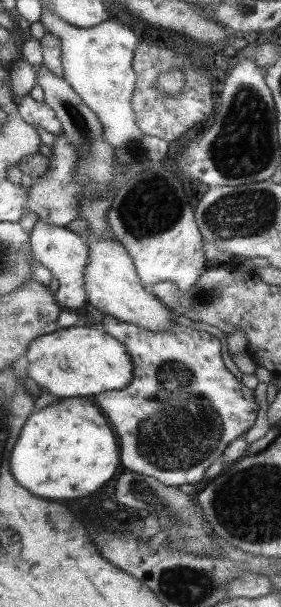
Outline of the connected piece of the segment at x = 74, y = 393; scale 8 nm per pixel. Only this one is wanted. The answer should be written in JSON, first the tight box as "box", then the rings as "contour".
{"box":[21,326,134,399],"contour":[[[94,326],[60,328],[33,339],[21,363],[29,379],[61,399],[111,393],[126,388],[134,379],[134,361],[126,346]]]}

